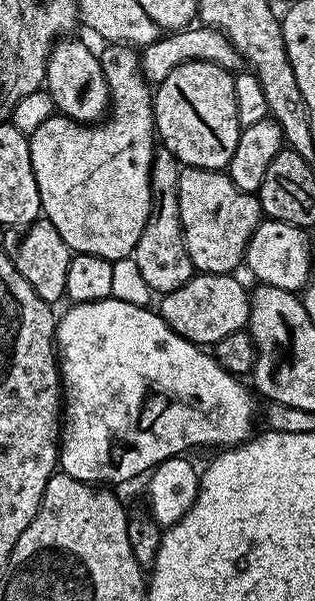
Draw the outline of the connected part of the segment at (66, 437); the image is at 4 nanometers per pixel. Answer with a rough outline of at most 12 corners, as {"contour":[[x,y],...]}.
{"contour":[[157,309],[56,322],[58,464],[130,482],[255,433],[256,394]]}

